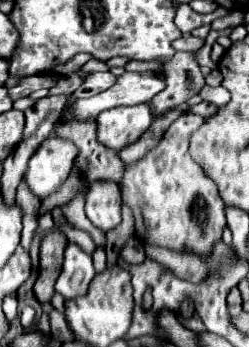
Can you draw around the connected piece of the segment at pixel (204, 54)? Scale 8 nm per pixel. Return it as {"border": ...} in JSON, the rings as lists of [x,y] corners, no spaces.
{"border":[[[212,31],[212,35],[206,39],[206,43],[204,43],[204,47],[198,51],[198,59],[200,59],[200,65],[206,65],[206,67],[210,67],[210,69],[214,69],[216,65],[210,61],[210,49],[212,49],[212,43],[216,41],[216,35],[214,35],[214,31]]]}

